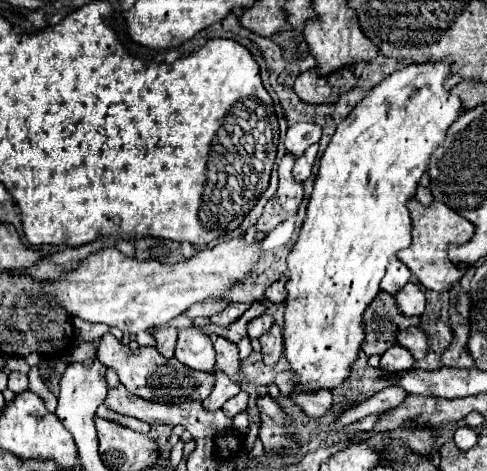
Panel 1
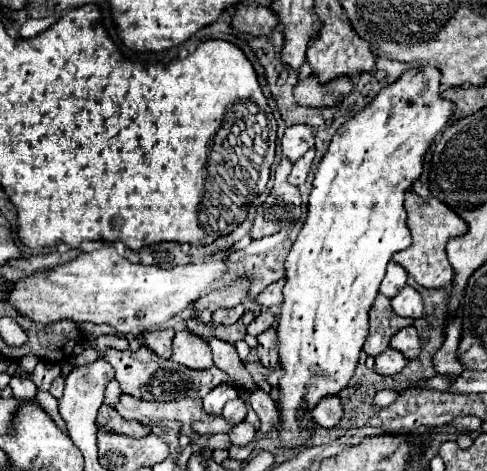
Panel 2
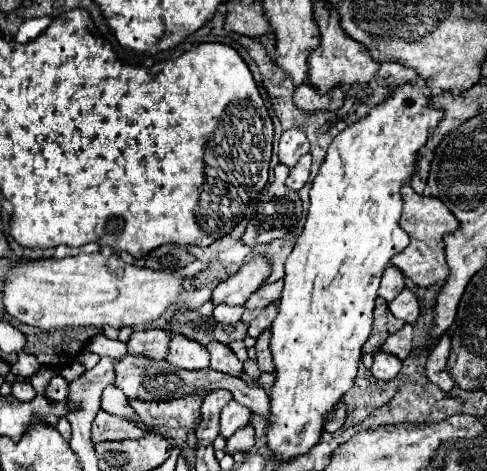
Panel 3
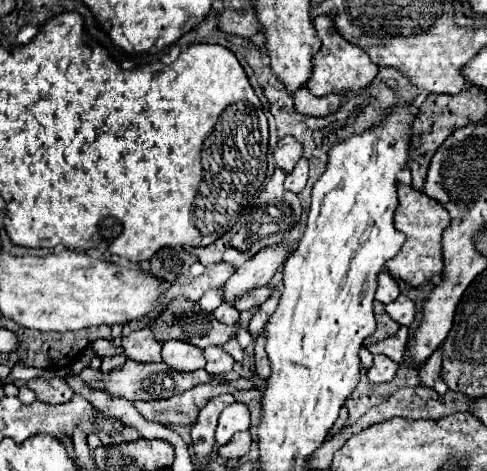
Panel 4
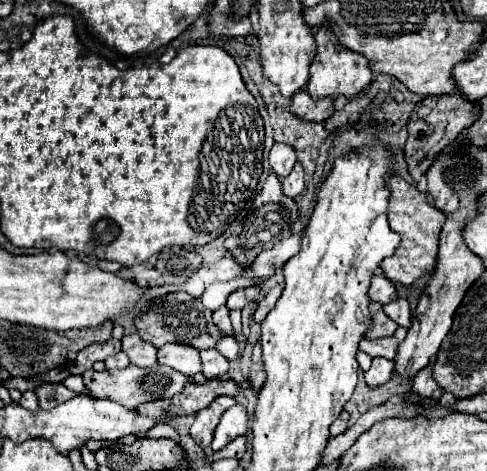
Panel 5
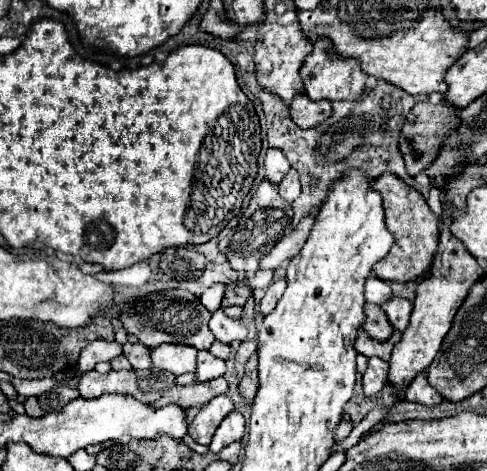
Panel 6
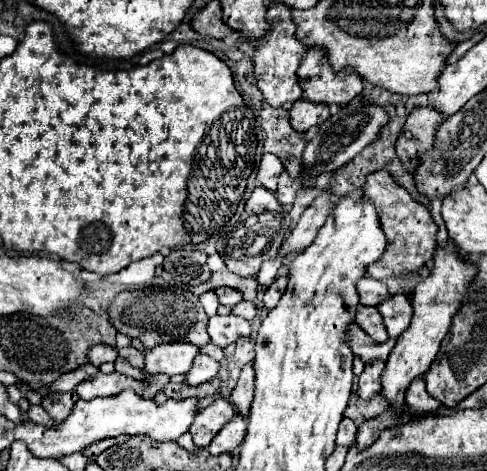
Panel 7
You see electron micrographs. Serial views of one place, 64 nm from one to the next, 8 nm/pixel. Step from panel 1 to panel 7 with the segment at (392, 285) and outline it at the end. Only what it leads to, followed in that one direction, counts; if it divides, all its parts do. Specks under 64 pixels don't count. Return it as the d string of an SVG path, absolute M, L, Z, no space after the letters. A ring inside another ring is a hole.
M370 276L360 278L356 282L356 290L358 290L360 304L364 304L364 306L378 306L388 296L386 286L382 282L370 278Z

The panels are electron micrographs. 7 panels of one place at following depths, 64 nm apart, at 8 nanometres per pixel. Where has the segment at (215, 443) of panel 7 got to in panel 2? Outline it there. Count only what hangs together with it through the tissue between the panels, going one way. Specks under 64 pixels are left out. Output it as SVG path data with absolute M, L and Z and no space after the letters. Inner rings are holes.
M242 398L230 400L230 402L224 406L222 416L224 416L224 420L228 420L232 426L244 422L244 418L246 418L246 402L244 402Z

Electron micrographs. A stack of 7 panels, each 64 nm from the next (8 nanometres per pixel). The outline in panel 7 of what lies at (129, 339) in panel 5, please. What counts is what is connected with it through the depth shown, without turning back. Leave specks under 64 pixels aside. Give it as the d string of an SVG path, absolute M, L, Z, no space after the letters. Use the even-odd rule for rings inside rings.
M128 346L128 348L120 348L118 350L118 356L120 358L126 358L132 366L136 366L136 368L142 368L144 366L144 354L142 352L138 352L134 346Z

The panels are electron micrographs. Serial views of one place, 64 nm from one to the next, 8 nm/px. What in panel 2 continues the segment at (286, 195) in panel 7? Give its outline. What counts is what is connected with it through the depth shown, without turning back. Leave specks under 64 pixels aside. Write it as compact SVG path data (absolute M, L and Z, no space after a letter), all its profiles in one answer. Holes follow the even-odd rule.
M310 148L294 166L292 166L292 172L290 172L290 176L288 176L288 182L290 184L294 184L294 186L302 186L304 182L306 182L306 178L308 178L308 172L310 172L310 166L312 166L312 158L314 158L314 154L316 154L316 150L314 148Z

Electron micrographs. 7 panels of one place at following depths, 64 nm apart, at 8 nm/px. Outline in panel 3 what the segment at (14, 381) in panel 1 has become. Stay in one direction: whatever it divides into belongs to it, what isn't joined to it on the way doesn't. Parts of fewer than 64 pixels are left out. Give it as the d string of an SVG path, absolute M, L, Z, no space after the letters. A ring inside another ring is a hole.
M18 380L12 384L12 394L20 400L20 402L30 402L36 396L36 390L32 388L32 384L28 380Z

